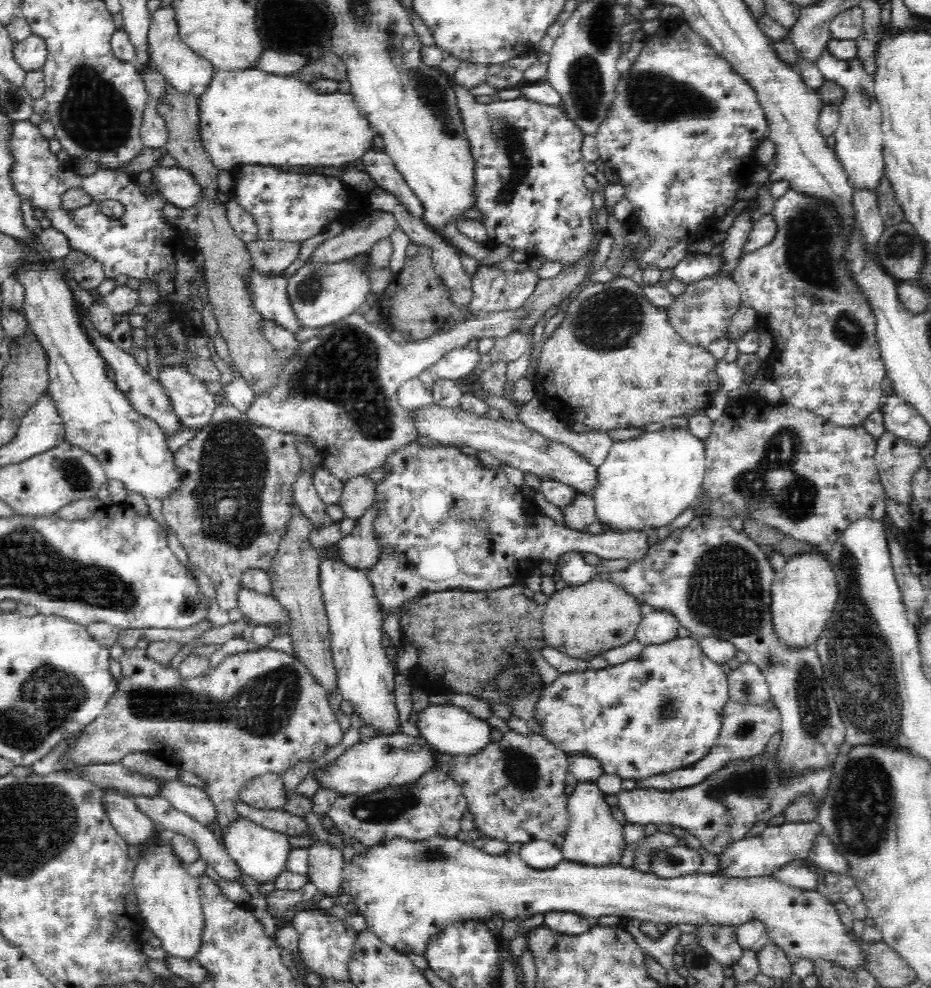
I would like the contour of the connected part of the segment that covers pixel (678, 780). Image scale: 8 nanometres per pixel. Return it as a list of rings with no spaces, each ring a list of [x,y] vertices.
[[[769,697],[764,704],[747,704],[746,701],[732,700],[724,702],[721,709],[721,729],[716,744],[704,758],[686,768],[672,769],[670,772],[660,772],[644,780],[634,780],[635,788],[656,789],[659,791],[678,791],[683,788],[695,787],[703,783],[713,773],[727,766],[730,762],[750,760],[764,753],[766,744],[778,730],[781,730],[781,714],[775,701]]]

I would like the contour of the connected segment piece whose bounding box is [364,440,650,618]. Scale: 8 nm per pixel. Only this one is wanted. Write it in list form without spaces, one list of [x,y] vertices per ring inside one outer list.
[[[410,440],[408,444],[404,444],[400,450],[388,452],[386,460],[384,460],[384,470],[390,470],[390,474],[384,480],[374,482],[374,500],[372,504],[378,508],[378,514],[374,518],[374,537],[380,543],[380,553],[376,564],[370,569],[364,570],[368,577],[369,584],[372,586],[374,597],[379,604],[382,614],[406,615],[410,604],[416,604],[416,600],[420,600],[422,596],[434,594],[444,591],[463,591],[463,592],[489,592],[496,591],[505,587],[513,586],[522,581],[536,565],[550,563],[557,565],[557,561],[568,553],[578,552],[580,554],[595,554],[604,560],[620,560],[628,559],[630,562],[638,561],[644,558],[650,548],[648,538],[643,531],[627,531],[620,533],[617,531],[606,530],[601,534],[588,534],[587,532],[578,532],[568,529],[564,525],[557,524],[552,518],[544,515],[536,506],[531,504],[513,483],[508,481],[506,474],[500,468],[487,469],[478,456],[463,454],[456,447],[424,448],[420,446],[416,440]]]

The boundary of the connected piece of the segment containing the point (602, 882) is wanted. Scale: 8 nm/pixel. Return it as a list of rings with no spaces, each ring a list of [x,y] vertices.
[[[436,834],[436,836],[430,836],[426,840],[408,840],[404,836],[394,836],[390,840],[382,840],[380,844],[367,845],[368,850],[366,854],[358,856],[355,854],[352,858],[352,862],[342,862],[342,880],[340,880],[340,888],[342,888],[343,894],[350,896],[358,914],[366,918],[366,924],[370,932],[373,932],[382,943],[392,947],[392,949],[398,951],[400,954],[422,954],[426,955],[427,948],[439,939],[439,936],[447,930],[448,927],[459,926],[459,924],[480,922],[487,923],[493,916],[502,917],[504,920],[524,920],[528,919],[534,914],[548,914],[549,912],[575,912],[580,916],[589,918],[590,916],[618,916],[623,917],[626,920],[636,919],[641,923],[651,922],[655,925],[662,924],[727,924],[728,926],[738,926],[746,922],[746,920],[761,920],[766,927],[769,940],[775,942],[788,957],[788,960],[794,964],[796,960],[800,958],[806,958],[808,960],[816,960],[816,958],[823,958],[824,960],[831,960],[836,964],[839,964],[842,968],[865,968],[864,959],[862,959],[862,953],[858,949],[858,945],[848,937],[848,930],[844,927],[841,918],[838,916],[834,905],[830,903],[825,896],[822,896],[817,890],[808,890],[804,888],[794,888],[784,884],[772,877],[750,877],[747,879],[735,879],[724,878],[724,875],[714,874],[689,874],[688,876],[679,876],[673,879],[658,878],[652,873],[642,872],[636,870],[632,866],[623,867],[620,864],[616,866],[606,867],[586,867],[584,865],[573,863],[562,859],[554,868],[551,869],[536,869],[530,868],[519,854],[512,852],[506,852],[503,855],[490,855],[484,853],[482,850],[469,845],[469,842],[460,841],[457,837],[442,836]]]

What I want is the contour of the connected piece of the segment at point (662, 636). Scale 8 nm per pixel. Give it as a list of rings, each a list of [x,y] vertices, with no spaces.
[[[646,609],[638,624],[635,637],[643,646],[664,644],[664,641],[676,637],[681,626],[679,620],[669,610]]]

